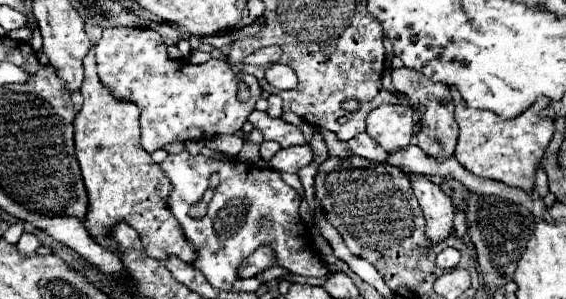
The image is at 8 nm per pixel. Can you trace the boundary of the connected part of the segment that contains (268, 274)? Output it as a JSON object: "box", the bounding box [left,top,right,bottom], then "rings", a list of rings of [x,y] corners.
{"box":[257,265,287,283],"rings":[[[273,265],[273,267],[265,269],[261,275],[257,275],[257,279],[259,279],[261,283],[269,283],[269,281],[273,281],[273,279],[277,279],[277,277],[283,277],[283,275],[287,275],[287,271],[285,271],[283,267]]]}

